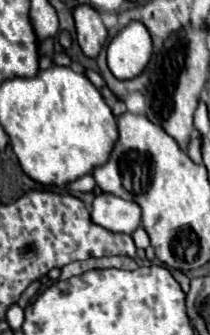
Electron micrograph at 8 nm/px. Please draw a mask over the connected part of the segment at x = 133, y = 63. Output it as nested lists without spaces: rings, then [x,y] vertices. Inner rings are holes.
[[[138,21],[126,25],[106,49],[108,67],[118,79],[132,79],[146,67],[152,55],[152,41],[146,27]]]

